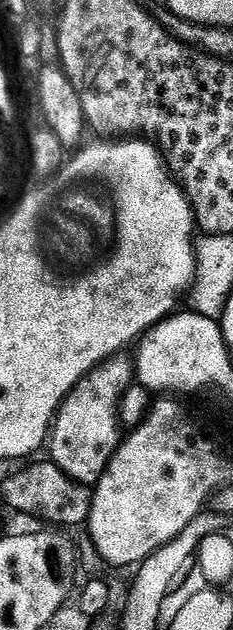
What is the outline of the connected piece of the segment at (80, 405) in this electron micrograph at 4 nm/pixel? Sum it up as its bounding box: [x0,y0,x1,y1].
[50,356,134,483]

